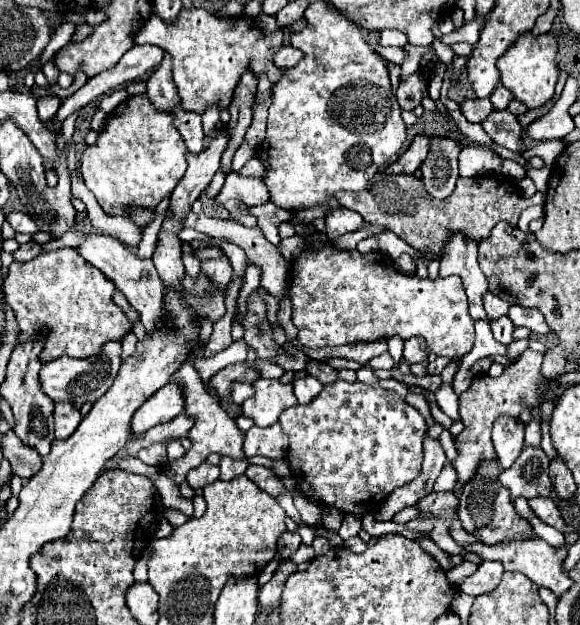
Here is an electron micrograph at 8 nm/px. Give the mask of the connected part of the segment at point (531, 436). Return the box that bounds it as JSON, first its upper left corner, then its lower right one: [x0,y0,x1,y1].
[525,405,541,445]

